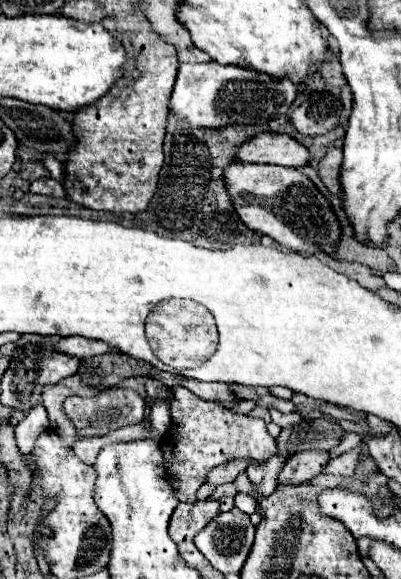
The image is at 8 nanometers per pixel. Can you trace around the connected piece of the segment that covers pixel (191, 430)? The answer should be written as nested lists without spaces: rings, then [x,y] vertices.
[[[173,387],[173,399],[169,401],[169,409],[171,409],[173,423],[171,423],[171,429],[167,431],[167,435],[163,435],[163,439],[161,439],[161,451],[165,457],[167,477],[179,479],[179,487],[175,487],[175,497],[179,501],[195,503],[197,501],[197,487],[205,481],[205,475],[217,465],[223,465],[223,463],[235,461],[235,459],[267,461],[271,455],[277,453],[277,441],[269,435],[263,419],[255,419],[249,415],[237,415],[237,413],[229,411],[227,407],[223,407],[221,403],[195,397],[185,387]]]

